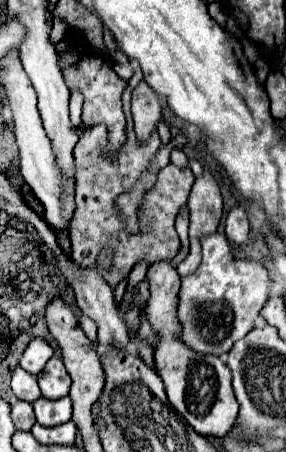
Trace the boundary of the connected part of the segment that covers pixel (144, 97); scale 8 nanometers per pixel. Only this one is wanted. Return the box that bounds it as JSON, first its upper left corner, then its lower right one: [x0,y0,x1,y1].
[132,80,160,142]

